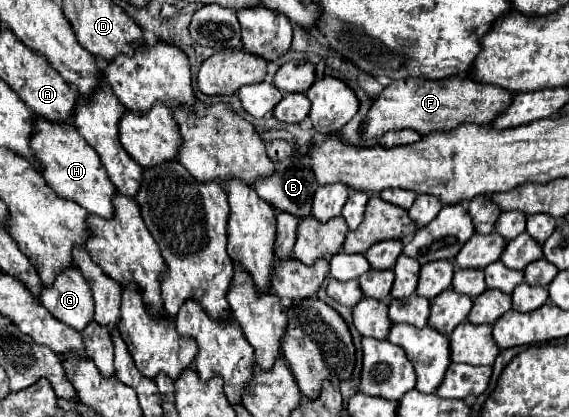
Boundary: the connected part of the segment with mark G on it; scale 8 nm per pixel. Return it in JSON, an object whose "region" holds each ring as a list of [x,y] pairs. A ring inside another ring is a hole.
{"region":[[[70,267],[70,271],[58,275],[58,279],[50,287],[42,283],[40,303],[58,321],[76,331],[82,331],[94,317],[92,291],[78,267]]]}

